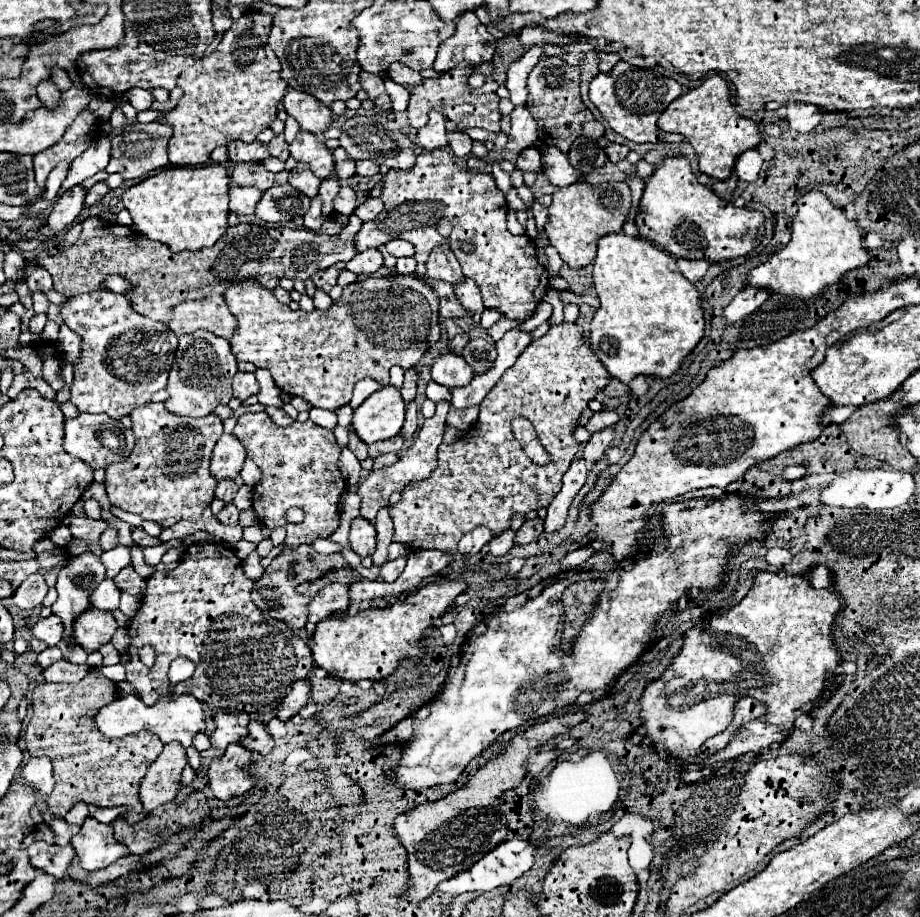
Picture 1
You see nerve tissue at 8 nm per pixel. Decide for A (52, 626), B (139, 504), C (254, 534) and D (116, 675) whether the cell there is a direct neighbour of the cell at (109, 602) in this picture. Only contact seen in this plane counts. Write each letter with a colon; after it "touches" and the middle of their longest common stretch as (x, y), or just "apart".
A: apart
B: apart
C: apart
D: apart

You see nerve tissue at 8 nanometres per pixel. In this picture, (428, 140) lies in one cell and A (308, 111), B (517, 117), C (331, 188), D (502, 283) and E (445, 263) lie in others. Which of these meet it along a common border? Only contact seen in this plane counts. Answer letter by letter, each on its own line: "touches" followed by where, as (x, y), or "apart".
A: apart
B: apart
C: apart
D: touches (436, 148)
E: apart

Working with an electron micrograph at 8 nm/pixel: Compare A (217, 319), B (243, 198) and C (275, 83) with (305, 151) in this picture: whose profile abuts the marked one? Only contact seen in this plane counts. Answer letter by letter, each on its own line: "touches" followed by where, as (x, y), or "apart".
A: apart
B: apart
C: apart

